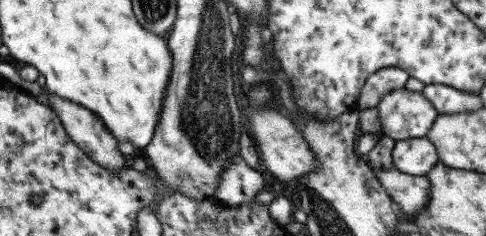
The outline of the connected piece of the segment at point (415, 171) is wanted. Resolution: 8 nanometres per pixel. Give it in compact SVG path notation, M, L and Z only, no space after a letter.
M426 137L396 141L392 151L394 167L409 175L425 176L439 161L436 148Z

